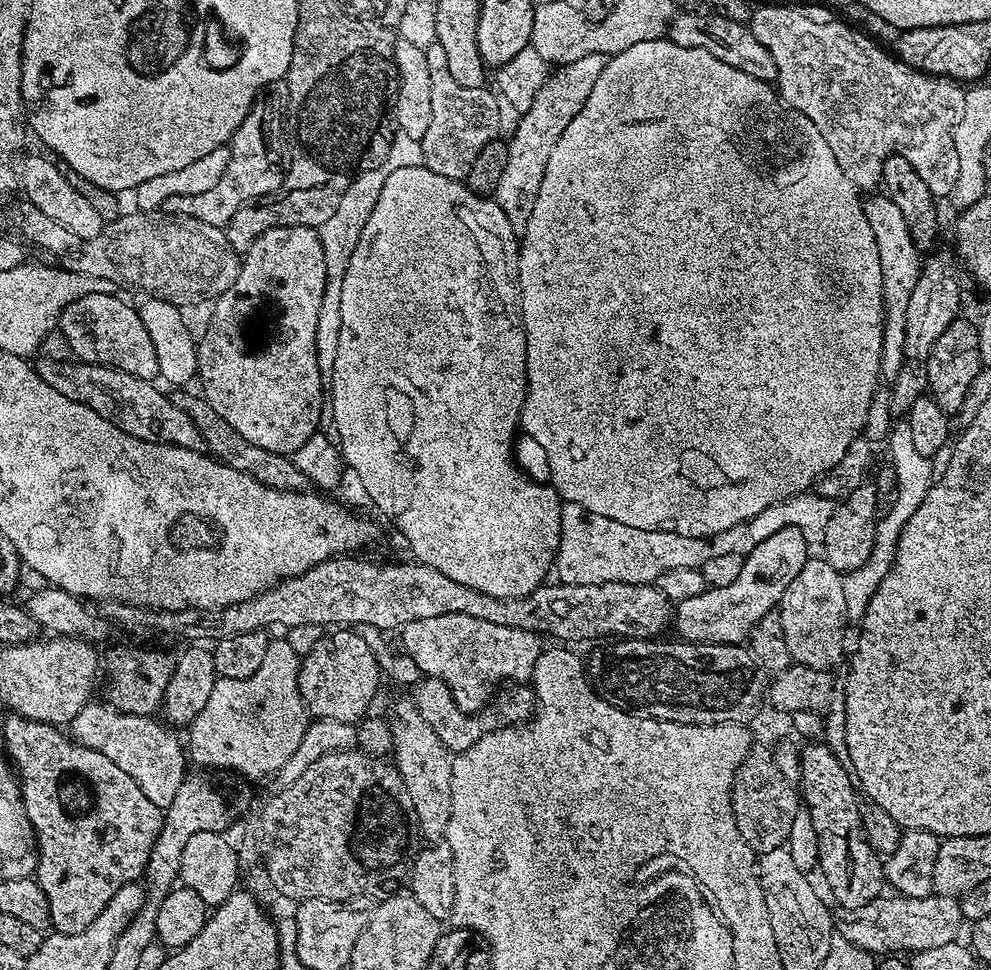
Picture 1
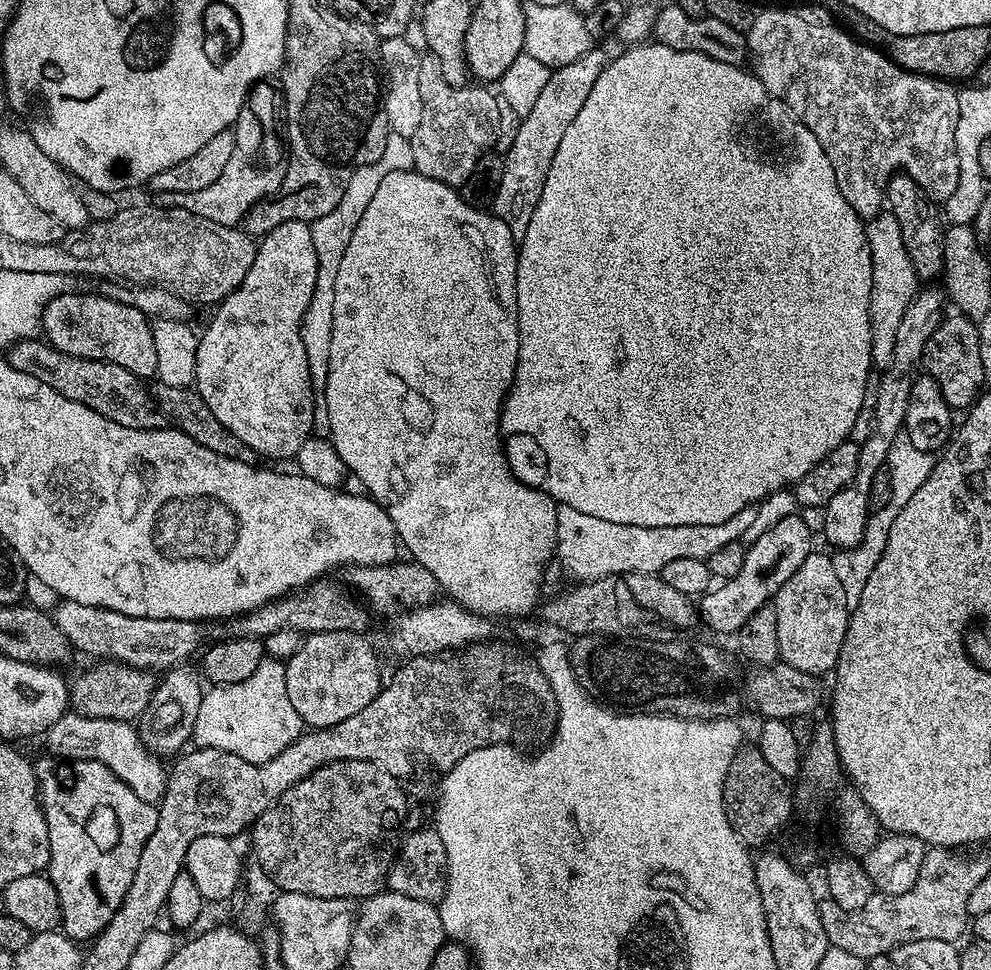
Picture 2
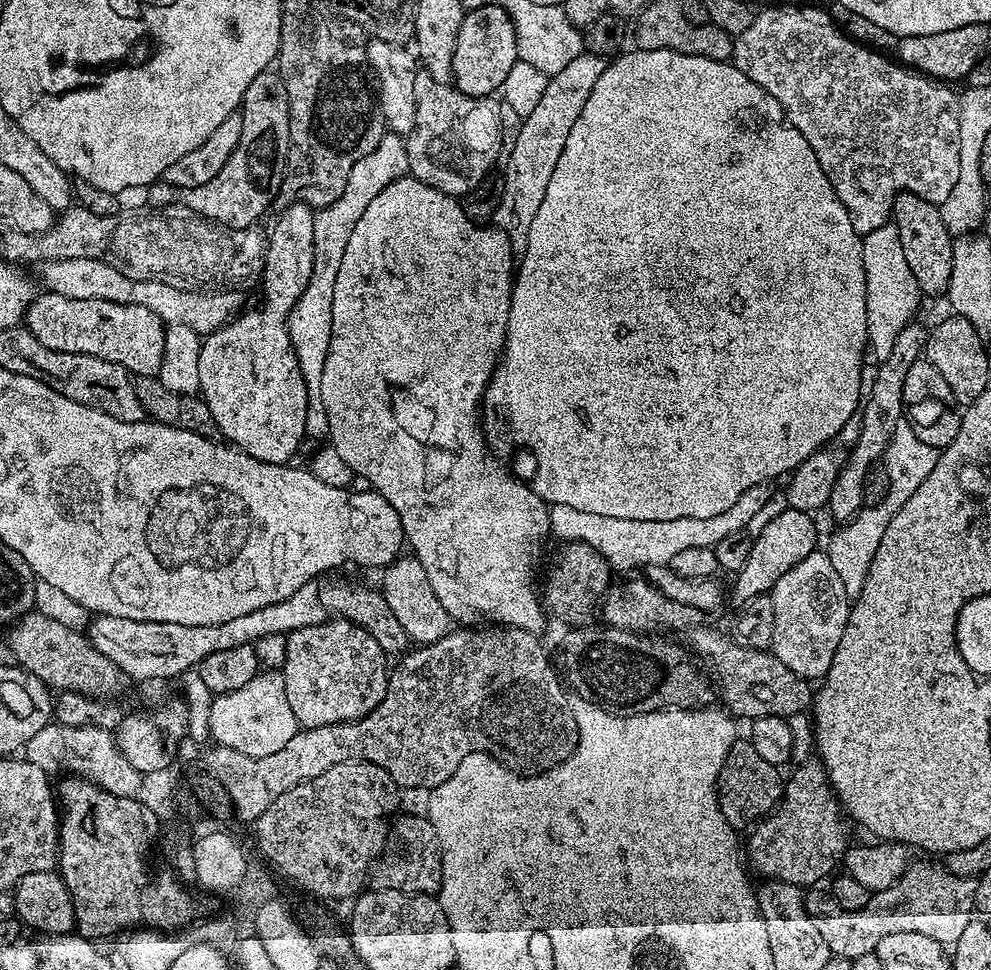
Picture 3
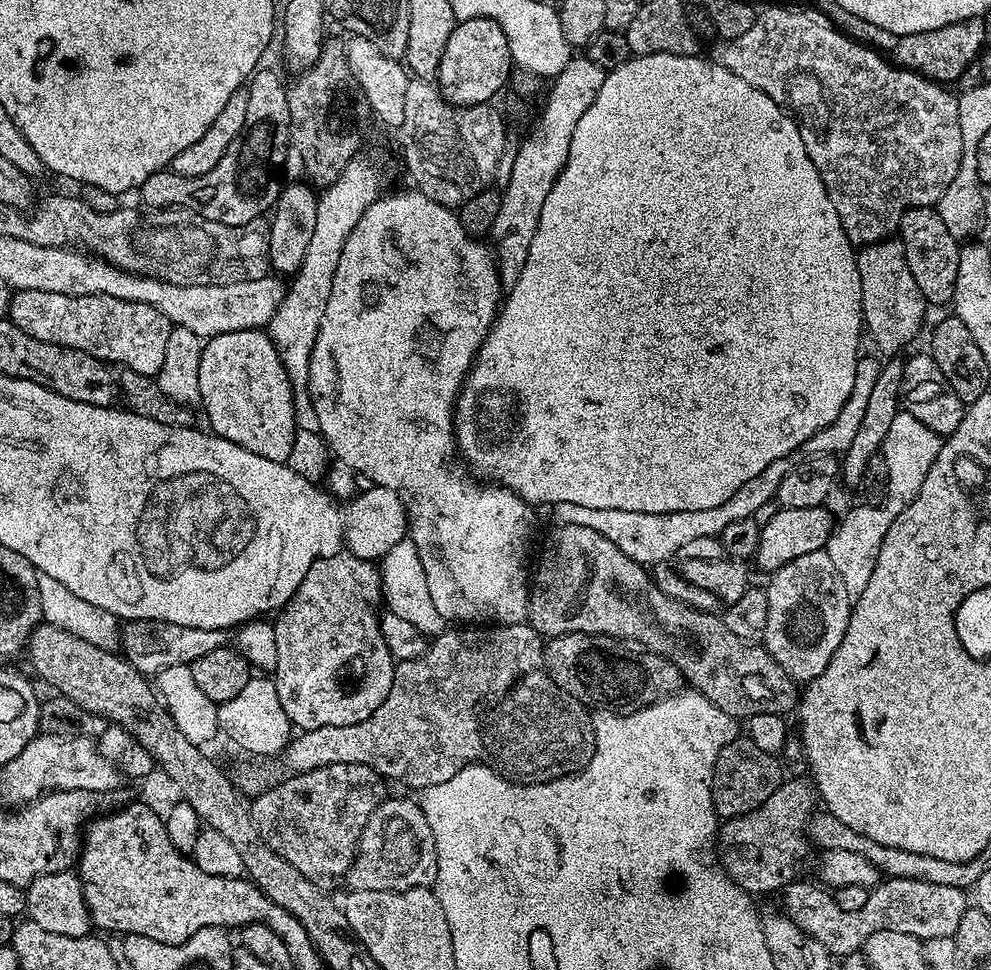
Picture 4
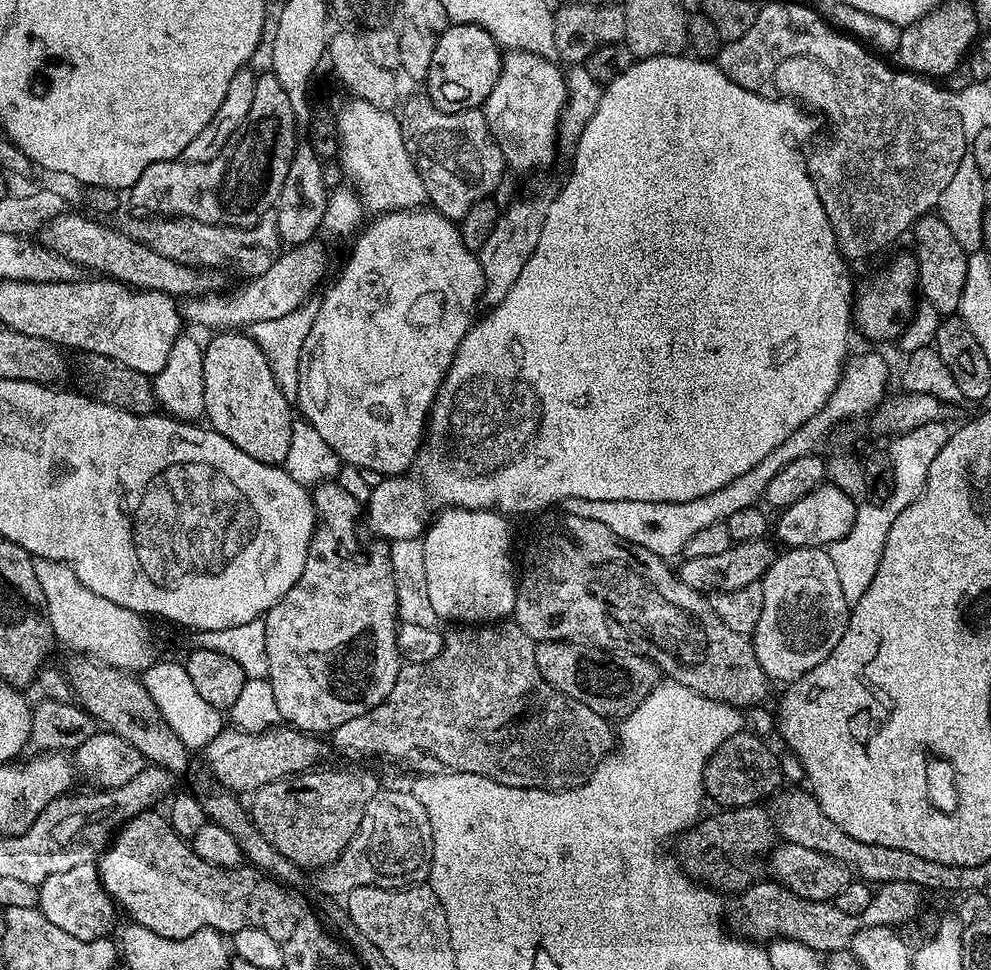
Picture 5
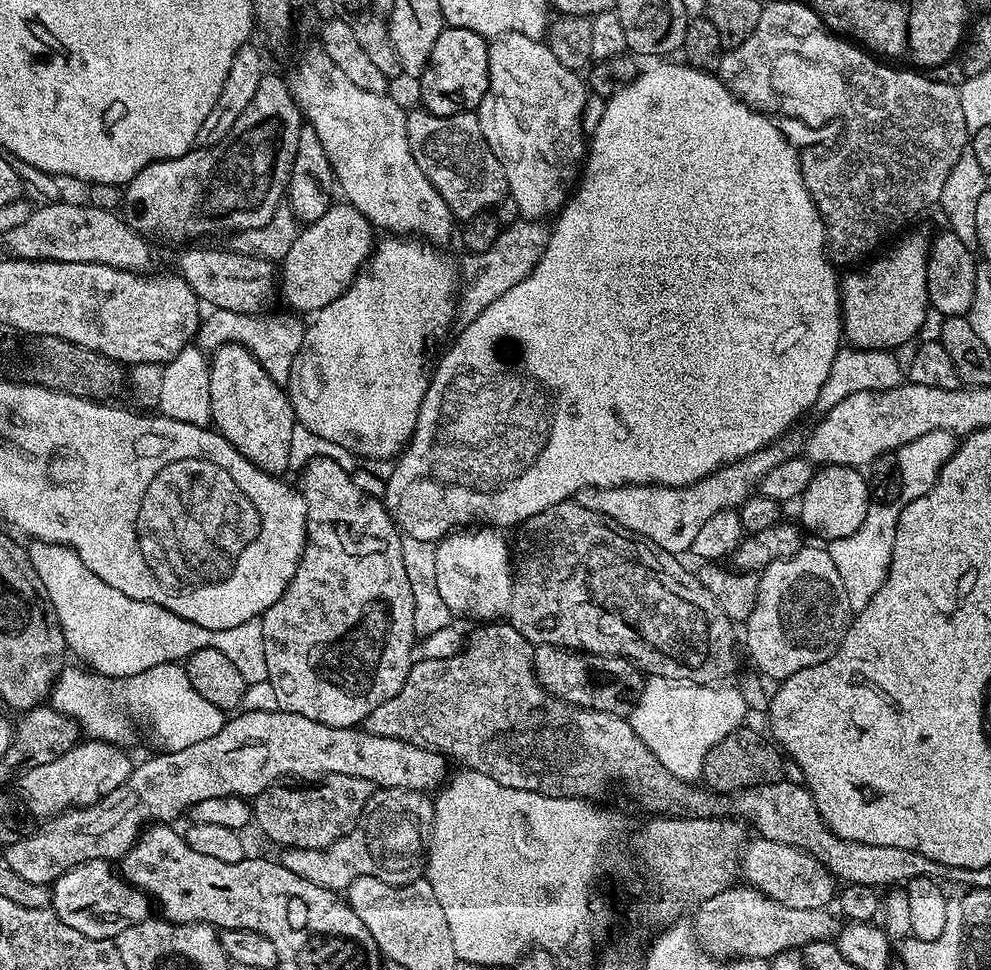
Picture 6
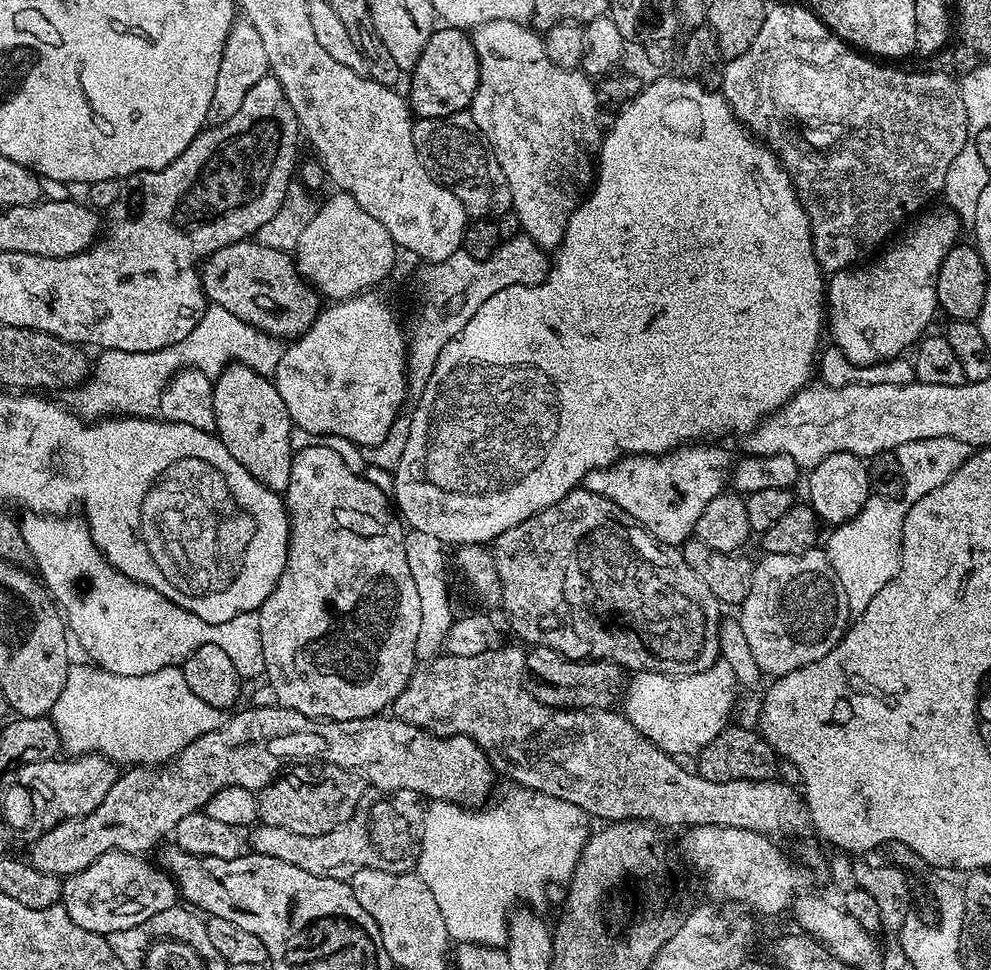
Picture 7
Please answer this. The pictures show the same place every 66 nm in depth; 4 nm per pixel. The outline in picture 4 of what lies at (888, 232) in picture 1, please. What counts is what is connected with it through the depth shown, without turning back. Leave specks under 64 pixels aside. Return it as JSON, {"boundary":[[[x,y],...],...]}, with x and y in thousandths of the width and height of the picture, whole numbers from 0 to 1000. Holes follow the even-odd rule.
{"boundary":[[[899,243],[895,247],[873,253],[864,265],[866,270],[867,287],[870,292],[870,315],[873,341],[880,346],[893,368],[903,368],[910,359],[914,358],[926,344],[932,324],[936,320],[936,312],[926,299],[917,275],[914,274],[913,254],[907,245]]]}

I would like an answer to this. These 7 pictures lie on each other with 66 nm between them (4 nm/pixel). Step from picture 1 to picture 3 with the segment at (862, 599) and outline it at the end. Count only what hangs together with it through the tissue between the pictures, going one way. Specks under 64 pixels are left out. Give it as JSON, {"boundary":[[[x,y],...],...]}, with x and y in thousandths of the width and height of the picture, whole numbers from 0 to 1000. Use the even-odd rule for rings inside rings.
{"boundary":[[[910,435],[902,439],[902,447],[898,451],[898,460],[894,460],[890,480],[894,489],[898,489],[898,505],[896,512],[886,522],[871,523],[859,536],[849,539],[848,544],[836,557],[834,572],[838,575],[838,584],[842,584],[843,590],[846,591],[846,597],[850,599],[850,604],[854,607],[854,612],[858,616],[870,612],[870,600],[874,600],[874,592],[878,588],[878,579],[882,579],[882,570],[886,568],[886,559],[890,559],[890,551],[894,542],[898,542],[898,534],[910,526],[914,513],[934,497],[938,485],[947,480],[947,472],[950,463],[942,460],[936,460],[922,447],[920,438]]]}

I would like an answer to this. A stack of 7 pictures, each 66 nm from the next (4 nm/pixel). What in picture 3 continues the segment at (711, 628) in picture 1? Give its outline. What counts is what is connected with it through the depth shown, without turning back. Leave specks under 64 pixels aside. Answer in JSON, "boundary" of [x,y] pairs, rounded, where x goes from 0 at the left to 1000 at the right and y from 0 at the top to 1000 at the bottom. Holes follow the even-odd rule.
{"boundary":[[[796,523],[789,530],[785,530],[785,534],[779,535],[773,541],[773,546],[766,548],[760,556],[757,575],[753,575],[753,584],[749,584],[749,588],[742,591],[743,603],[740,604],[739,610],[737,606],[738,618],[740,614],[743,621],[750,621],[762,614],[778,611],[785,596],[789,596],[793,588],[805,584],[809,575],[824,568],[823,540],[819,536],[822,535],[816,529]]]}

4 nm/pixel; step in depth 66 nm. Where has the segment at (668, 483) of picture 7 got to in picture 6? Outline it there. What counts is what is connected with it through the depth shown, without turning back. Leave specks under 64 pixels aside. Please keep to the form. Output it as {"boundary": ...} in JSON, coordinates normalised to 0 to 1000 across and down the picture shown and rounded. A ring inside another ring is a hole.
{"boundary":[[[792,447],[787,453],[775,458],[767,466],[733,478],[725,486],[718,487],[690,503],[677,503],[667,499],[630,499],[627,503],[589,503],[583,508],[586,520],[595,526],[603,526],[620,538],[632,542],[632,546],[649,553],[650,556],[668,567],[679,571],[693,570],[697,566],[704,546],[715,534],[720,534],[729,526],[746,525],[747,521],[760,510],[767,494],[781,480],[801,472],[809,462],[808,451]]]}

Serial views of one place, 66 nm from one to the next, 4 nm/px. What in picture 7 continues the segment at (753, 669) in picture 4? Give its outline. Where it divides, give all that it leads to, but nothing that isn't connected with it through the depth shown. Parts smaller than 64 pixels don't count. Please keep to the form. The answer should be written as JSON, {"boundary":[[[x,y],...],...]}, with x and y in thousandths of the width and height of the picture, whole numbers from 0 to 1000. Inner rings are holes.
{"boundary":[[[588,501],[578,503],[563,518],[559,518],[559,522],[551,522],[551,526],[531,534],[531,538],[523,538],[523,542],[515,542],[515,546],[511,546],[511,551],[504,553],[495,562],[494,568],[505,596],[507,627],[513,630],[513,639],[530,665],[557,668],[572,676],[574,680],[593,680],[597,677],[602,680],[615,680],[616,684],[625,685],[627,689],[638,695],[663,693],[669,697],[695,697],[720,689],[724,680],[728,679],[726,647],[729,640],[729,632],[727,633],[729,624],[716,608],[716,604],[712,604],[712,600],[708,600],[708,596],[704,596],[704,592],[696,588],[685,564],[666,560],[640,534],[636,534],[636,530],[632,530],[628,522],[616,518],[616,513],[607,509],[599,509]]]}

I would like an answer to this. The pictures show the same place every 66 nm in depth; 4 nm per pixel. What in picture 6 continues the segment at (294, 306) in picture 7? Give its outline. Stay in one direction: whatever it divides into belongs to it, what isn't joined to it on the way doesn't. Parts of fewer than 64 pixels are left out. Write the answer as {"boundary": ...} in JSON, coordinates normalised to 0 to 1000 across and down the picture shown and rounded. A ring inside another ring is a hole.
{"boundary":[[[196,256],[192,260],[186,260],[182,264],[181,284],[186,286],[186,290],[196,299],[199,309],[215,319],[236,320],[237,322],[261,323],[262,318],[275,304],[281,301],[281,280],[275,269],[265,268],[259,264],[249,264],[243,260],[227,258],[224,260],[220,256]]]}

